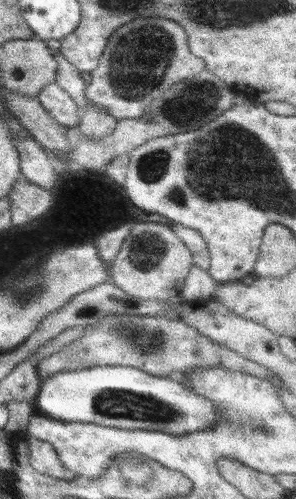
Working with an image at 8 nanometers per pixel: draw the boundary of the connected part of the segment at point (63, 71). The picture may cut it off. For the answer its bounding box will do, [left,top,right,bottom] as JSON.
[53,50,88,110]

